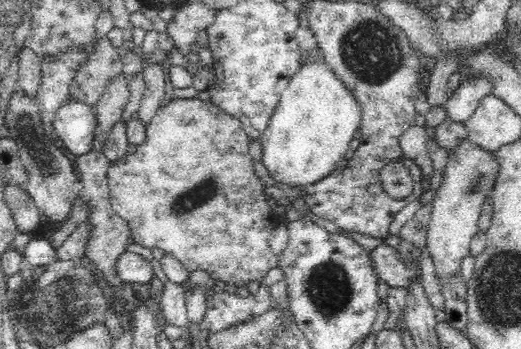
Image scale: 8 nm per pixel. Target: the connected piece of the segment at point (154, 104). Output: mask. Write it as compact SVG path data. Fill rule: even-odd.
M161 62L143 67L141 71L144 78L145 89L137 111L137 119L146 126L162 106L164 87L166 87L166 75L162 69Z

